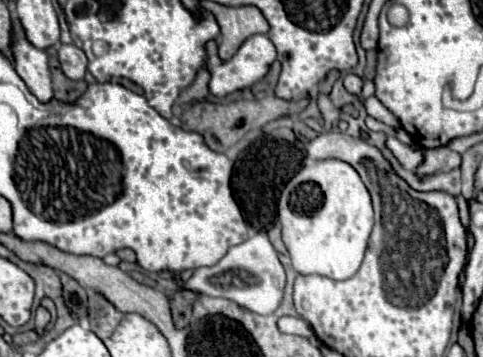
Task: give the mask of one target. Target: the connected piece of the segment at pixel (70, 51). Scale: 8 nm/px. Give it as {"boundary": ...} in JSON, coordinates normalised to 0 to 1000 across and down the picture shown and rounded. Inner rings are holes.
{"boundary":[[[128,123],[120,134],[120,168],[128,202],[149,224],[170,224],[178,207],[178,151],[153,123]]]}

